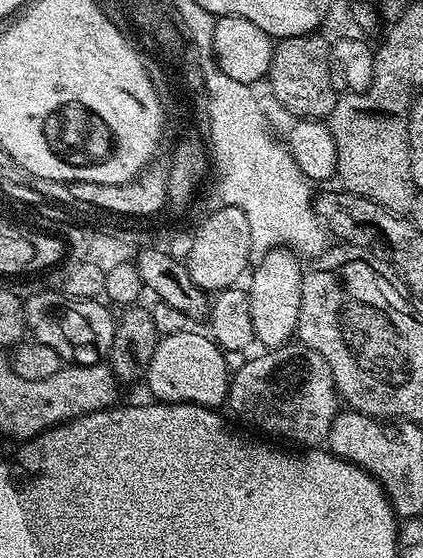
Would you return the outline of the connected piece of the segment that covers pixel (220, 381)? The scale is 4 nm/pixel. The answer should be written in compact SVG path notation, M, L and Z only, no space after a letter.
M187 329L180 333L172 333L171 335L161 336L156 345L156 349L152 353L152 361L148 365L144 376L144 383L150 386L150 391L155 400L159 403L195 403L201 407L211 409L221 408L227 402L227 395L231 382L229 369L225 365L225 357L221 347L217 347L214 340L209 334L193 329Z

